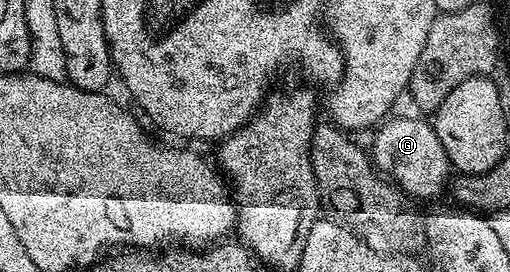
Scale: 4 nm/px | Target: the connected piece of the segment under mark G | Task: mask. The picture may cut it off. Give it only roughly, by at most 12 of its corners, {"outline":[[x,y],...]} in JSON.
{"outline":[[392,117],[372,164],[408,197],[431,198],[451,167],[434,127]]}

